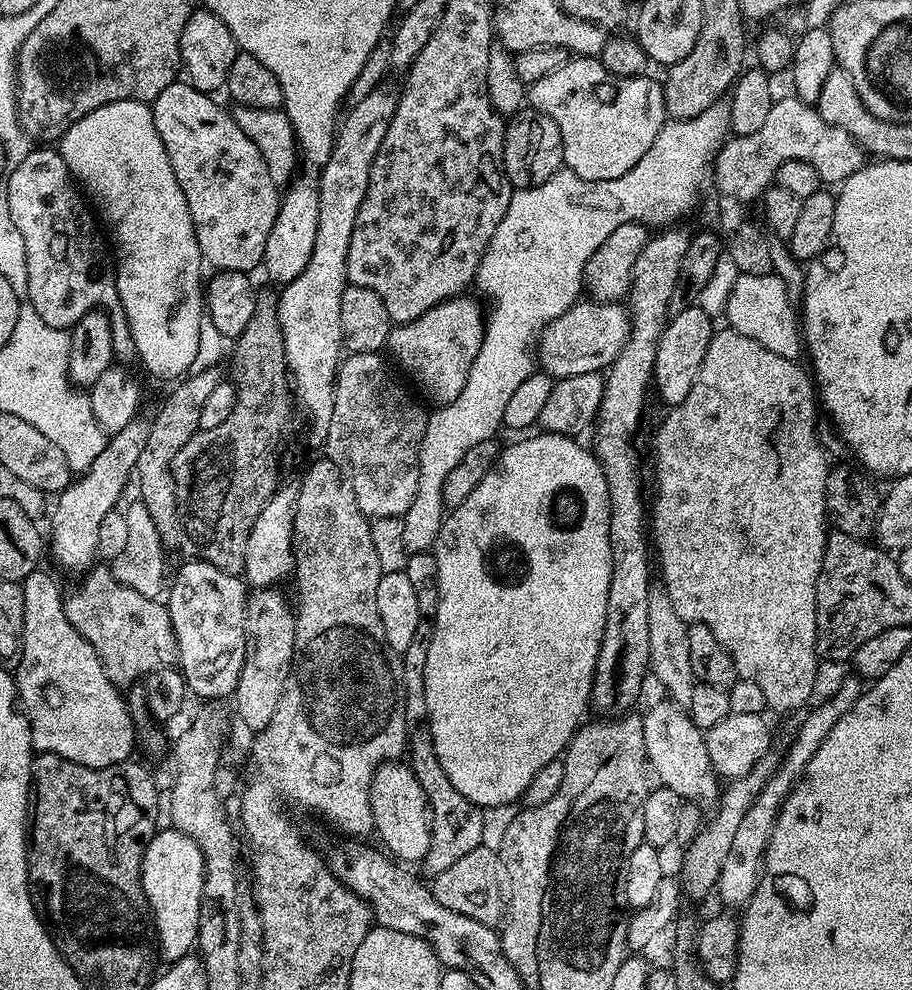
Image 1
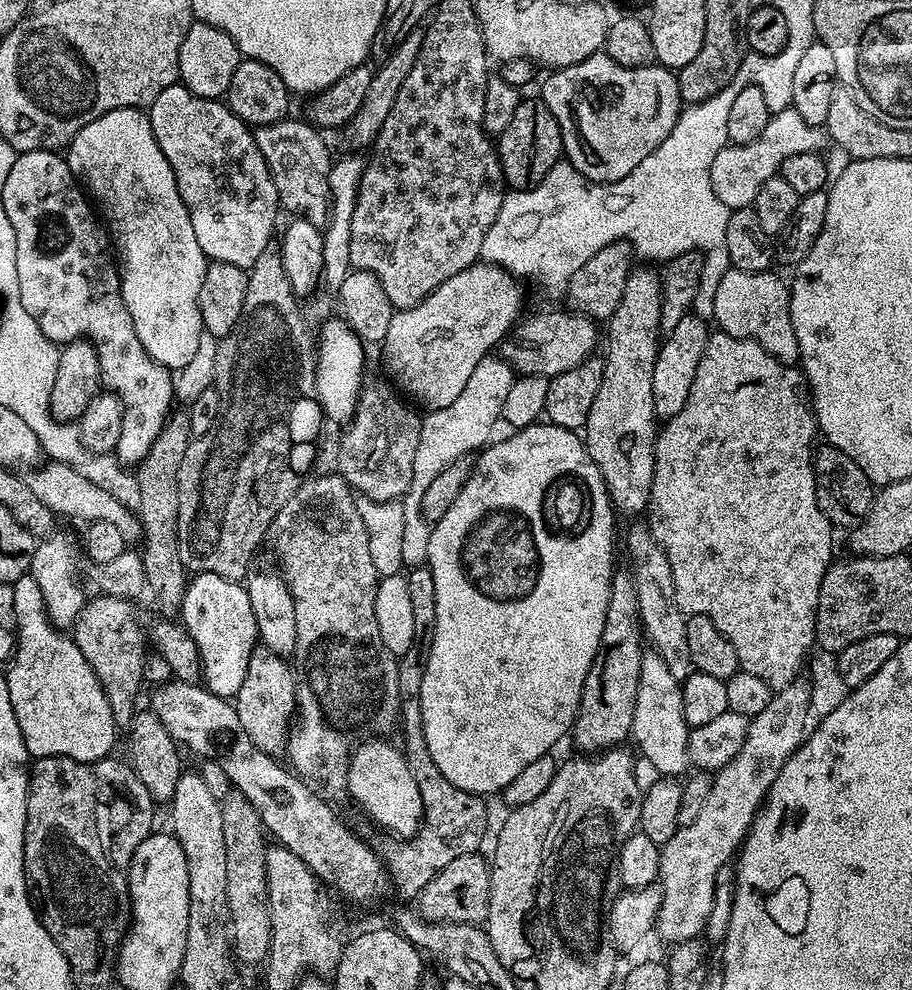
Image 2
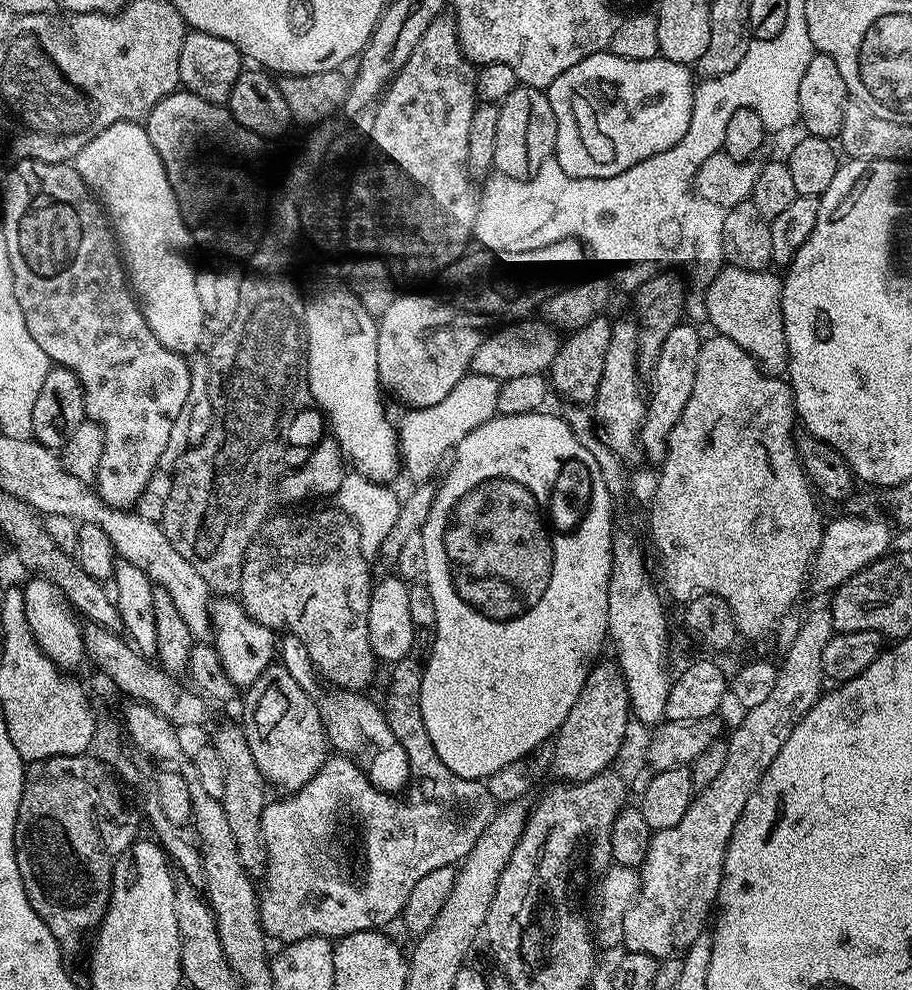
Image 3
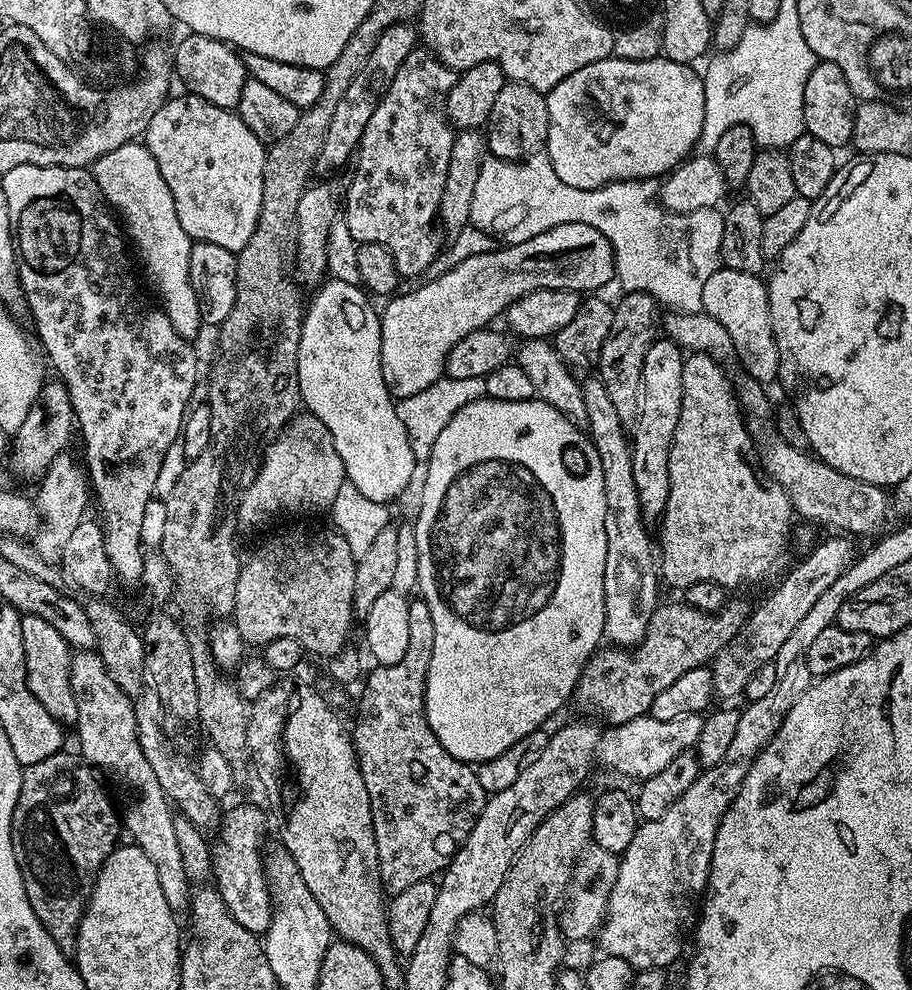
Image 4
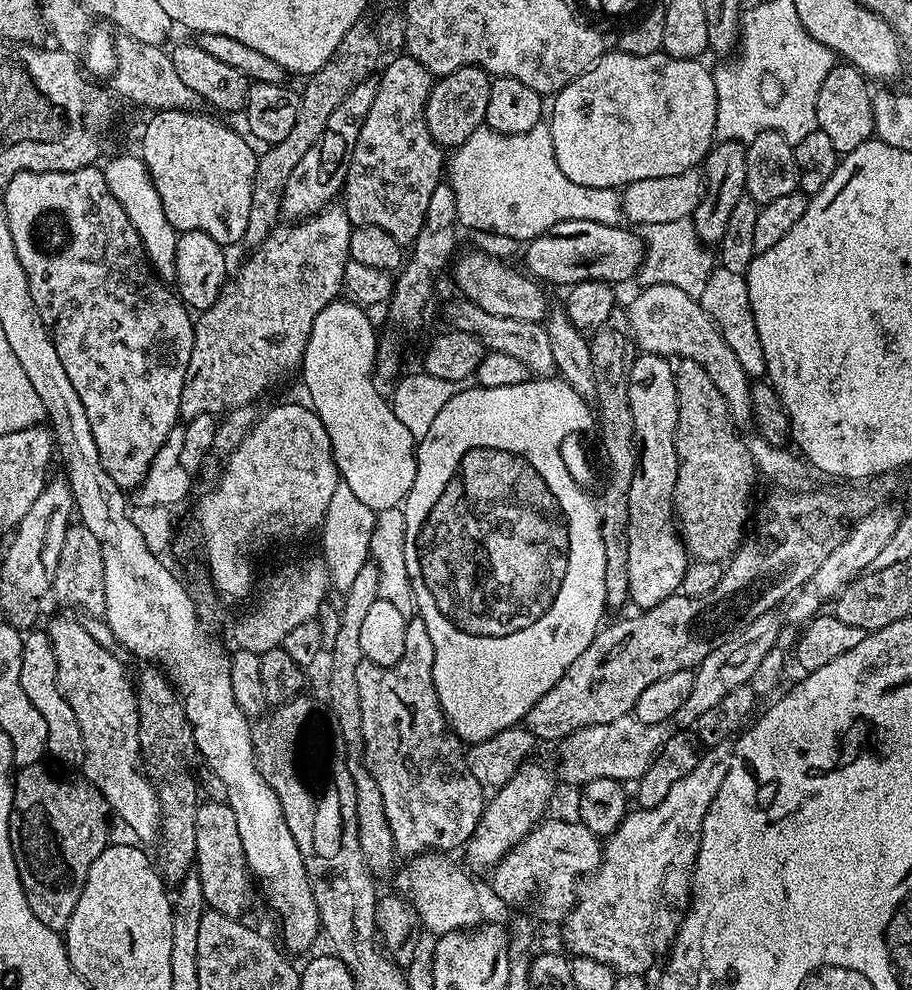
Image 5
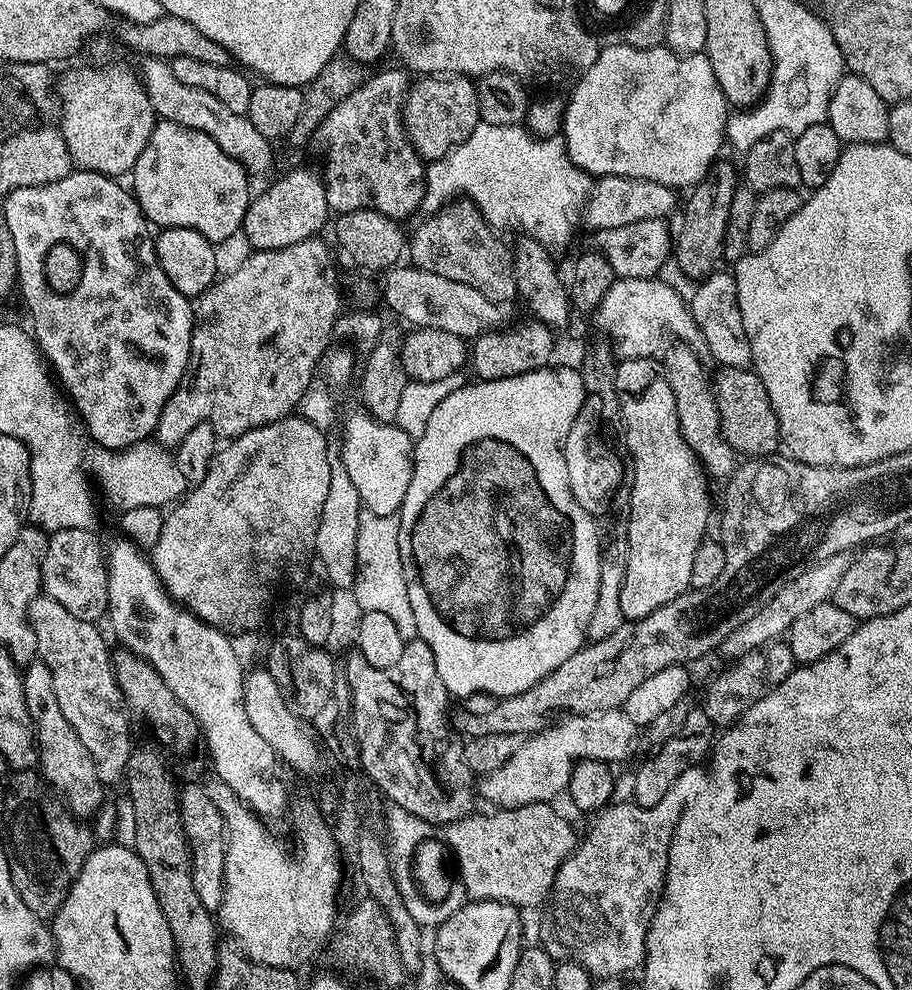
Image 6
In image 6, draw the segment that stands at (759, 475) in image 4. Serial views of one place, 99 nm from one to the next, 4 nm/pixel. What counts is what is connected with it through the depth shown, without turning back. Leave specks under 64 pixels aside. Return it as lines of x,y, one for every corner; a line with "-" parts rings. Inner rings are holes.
672,342
663,349
662,363
666,382
670,382
670,394
674,394
674,406
678,414
680,429
690,450
700,461
709,477
727,478
731,476
738,467
738,456
724,441
724,436
720,432
716,396
712,393
710,376
704,373
705,361
689,344

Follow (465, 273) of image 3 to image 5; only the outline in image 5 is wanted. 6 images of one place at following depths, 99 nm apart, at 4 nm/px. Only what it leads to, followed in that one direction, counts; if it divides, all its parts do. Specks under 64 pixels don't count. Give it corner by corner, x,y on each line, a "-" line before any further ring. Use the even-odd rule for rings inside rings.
567,220
558,222
550,231
527,241
523,258
523,267
540,282
549,280
552,284
571,286
583,280
604,280
610,285
620,286
623,280
631,276
633,279
639,273
644,262
644,241
639,231
628,226

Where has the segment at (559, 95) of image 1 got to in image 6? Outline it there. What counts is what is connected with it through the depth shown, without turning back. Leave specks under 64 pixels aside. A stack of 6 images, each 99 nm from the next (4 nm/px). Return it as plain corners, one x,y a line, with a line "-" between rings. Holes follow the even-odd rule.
620,42
601,47
594,66
575,84
572,97
564,104
562,135
572,163
593,178
625,176
688,190
710,171
721,155
720,147
725,147
730,105
714,78
714,66
703,54
680,56
667,46
638,50

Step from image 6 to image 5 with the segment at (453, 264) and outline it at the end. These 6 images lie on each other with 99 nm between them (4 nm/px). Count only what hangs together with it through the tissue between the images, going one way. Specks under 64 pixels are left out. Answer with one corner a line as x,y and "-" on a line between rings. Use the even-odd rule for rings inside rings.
469,250
465,256
457,255
456,284
465,292
469,301
476,303
489,314
503,318
516,318
523,322
541,323
550,311
548,300
539,283
523,271
515,272
512,264
496,259
484,252
-
524,275
524,276
523,276
-
540,287
540,288
539,288

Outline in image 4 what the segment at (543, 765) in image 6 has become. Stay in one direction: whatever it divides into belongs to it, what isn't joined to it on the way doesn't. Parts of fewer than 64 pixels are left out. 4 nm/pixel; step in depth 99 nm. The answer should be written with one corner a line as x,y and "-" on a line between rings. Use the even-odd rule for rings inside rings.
699,712
669,720
659,720
649,714
634,718
625,724
617,724
609,727
601,735
599,763
613,768
620,776
629,776
630,779
636,780
635,782
643,782
646,778
666,770
666,766
670,766
670,762
674,762
680,752
695,749
703,725
704,716

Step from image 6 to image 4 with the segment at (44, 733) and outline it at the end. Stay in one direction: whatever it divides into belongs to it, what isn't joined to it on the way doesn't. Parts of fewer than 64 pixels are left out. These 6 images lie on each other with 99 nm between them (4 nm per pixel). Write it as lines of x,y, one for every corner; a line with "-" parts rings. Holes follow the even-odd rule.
22,615
22,650
26,654
26,682
31,694
49,711
50,715
63,726
75,725
78,718
78,702
74,702
74,690
70,686
70,666
73,649
46,622
37,616

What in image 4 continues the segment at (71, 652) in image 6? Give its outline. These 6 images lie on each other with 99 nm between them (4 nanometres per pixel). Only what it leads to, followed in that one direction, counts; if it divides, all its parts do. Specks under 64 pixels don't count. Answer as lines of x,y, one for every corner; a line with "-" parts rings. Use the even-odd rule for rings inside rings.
80,650
73,655
70,686
74,690
74,702
78,702
74,728
80,731
79,755
97,769
105,768
122,783
136,788
136,801
129,806
128,813
123,813
123,827
132,835
129,836
131,843
140,848
150,862
154,862
162,894
166,894
166,906
170,906
173,914
187,913
190,883
182,870
182,853
178,850
177,835
174,834
174,808
162,786
158,786
158,778
154,778
154,769
150,767
150,762
146,762
142,746
138,746
134,706
130,698
126,698
118,682
110,678
100,653
95,650

